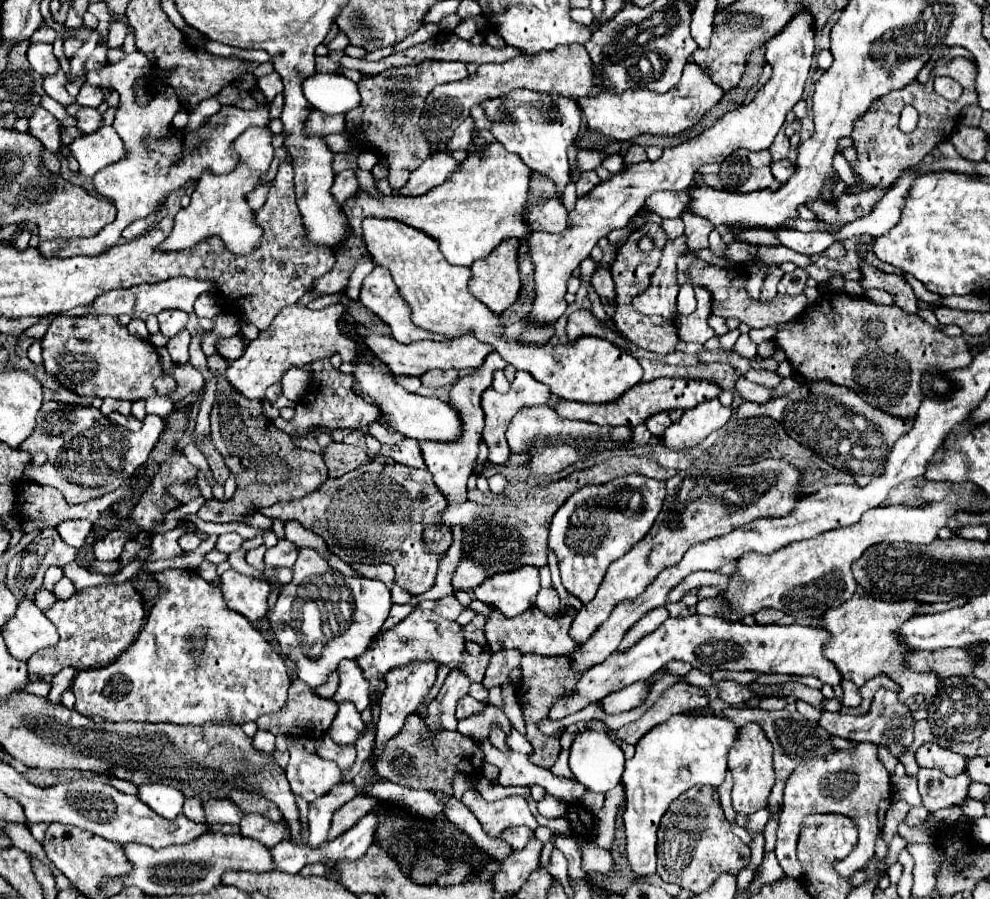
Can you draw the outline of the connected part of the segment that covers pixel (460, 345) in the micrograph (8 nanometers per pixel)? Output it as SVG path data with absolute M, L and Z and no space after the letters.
M369 330L367 334L367 346L373 350L373 354L377 354L389 368L393 374L407 374L407 376L421 376L427 370L433 368L457 368L457 370L465 370L465 368L479 368L485 360L485 356L489 352L493 352L491 344L485 344L481 340L477 340L471 332L467 332L467 336L459 336L455 340L443 340L443 342L433 342L433 340L419 340L413 344L401 344L391 336L379 336L375 332Z

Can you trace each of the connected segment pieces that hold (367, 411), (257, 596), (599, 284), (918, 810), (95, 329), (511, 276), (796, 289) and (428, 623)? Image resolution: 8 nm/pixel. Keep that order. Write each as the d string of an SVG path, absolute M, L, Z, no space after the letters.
M329 358L323 360L315 360L311 362L311 370L313 370L313 380L311 380L311 390L307 390L305 398L297 404L295 408L295 418L285 422L282 417L274 419L273 425L279 430L285 430L287 434L305 434L311 428L319 426L319 428L329 428L329 430L337 430L337 428L353 428L353 430L361 430L367 440L371 438L367 428L369 424L377 422L381 418L381 410L377 404L367 404L365 398L361 398L355 390L355 376L351 374L343 374L341 370L333 368Z
M227 570L221 576L221 592L225 604L243 614L247 620L263 618L267 612L267 598L269 598L269 583L257 580L251 576L243 576L235 570Z
M599 266L599 268L595 270L595 274L593 274L593 288L597 290L597 294L599 294L601 298L609 298L609 300L615 298L615 286L613 286L609 268Z
M923 806L912 807L904 822L910 827L918 826L927 821L927 816L928 812Z
M59 316L51 322L43 338L43 366L57 374L59 382L83 396L141 400L157 396L155 380L165 372L155 346L135 338L125 326L117 324L115 316Z
M507 238L487 258L475 260L471 264L473 274L471 274L471 280L469 280L469 292L473 296L477 296L477 300L481 300L495 314L501 314L503 310L507 310L515 302L517 292L521 288L519 266L517 266L517 248L519 248L519 240L517 238Z
M795 268L793 272L783 274L783 278L781 278L781 282L779 282L777 290L779 290L779 294L791 294L791 296L801 294L801 292L803 292L803 288L805 288L807 278L809 278L809 274L807 274L805 270Z
M415 610L395 628L379 632L371 640L369 648L357 658L357 662L363 668L363 672L367 672L367 678L371 680L371 688L379 690L379 680L393 666L403 666L413 660L421 660L423 656L435 656L435 660L439 660L439 664L447 664L451 670L455 670L455 668L459 668L459 664L463 660L461 658L463 650L465 650L465 638L463 638L461 626L457 622L445 620L431 610Z

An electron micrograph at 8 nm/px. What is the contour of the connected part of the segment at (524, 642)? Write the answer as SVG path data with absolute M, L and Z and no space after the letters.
M489 606L489 610L491 614L487 616L487 622L485 622L485 636L487 636L487 644L491 652L503 650L503 648L517 648L521 650L521 654L531 652L539 656L571 656L575 650L581 648L581 644L571 640L569 636L569 628L573 622L569 614L547 616L537 606L531 606L527 612L515 618L507 618L495 606Z

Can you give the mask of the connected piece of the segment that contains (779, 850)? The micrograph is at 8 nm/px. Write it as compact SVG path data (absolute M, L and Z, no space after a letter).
M855 742L853 750L837 750L833 754L815 756L801 764L787 780L783 796L783 814L777 828L777 846L775 854L781 868L789 878L801 878L803 870L795 856L795 846L803 818L813 814L843 814L859 826L859 844L851 858L844 858L835 864L835 871L841 876L853 876L863 864L875 854L875 838L883 830L883 818L891 804L891 784L889 772L877 756L879 746L873 742Z

